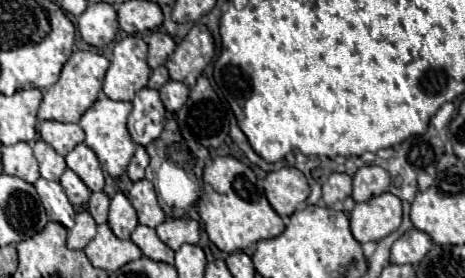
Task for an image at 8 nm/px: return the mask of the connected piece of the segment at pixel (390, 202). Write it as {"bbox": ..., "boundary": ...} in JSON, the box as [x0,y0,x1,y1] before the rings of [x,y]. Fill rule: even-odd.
{"bbox":[351,194,401,242],"boundary":[[[391,194],[373,196],[369,202],[355,204],[351,212],[351,232],[357,242],[381,240],[401,226],[401,200]]]}

